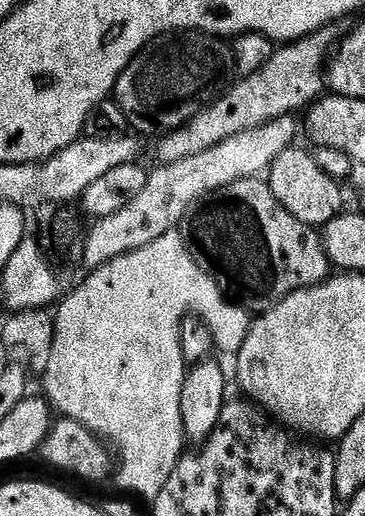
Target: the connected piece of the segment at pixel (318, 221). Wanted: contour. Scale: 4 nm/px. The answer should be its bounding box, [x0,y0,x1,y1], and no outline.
[268,145,343,229]

